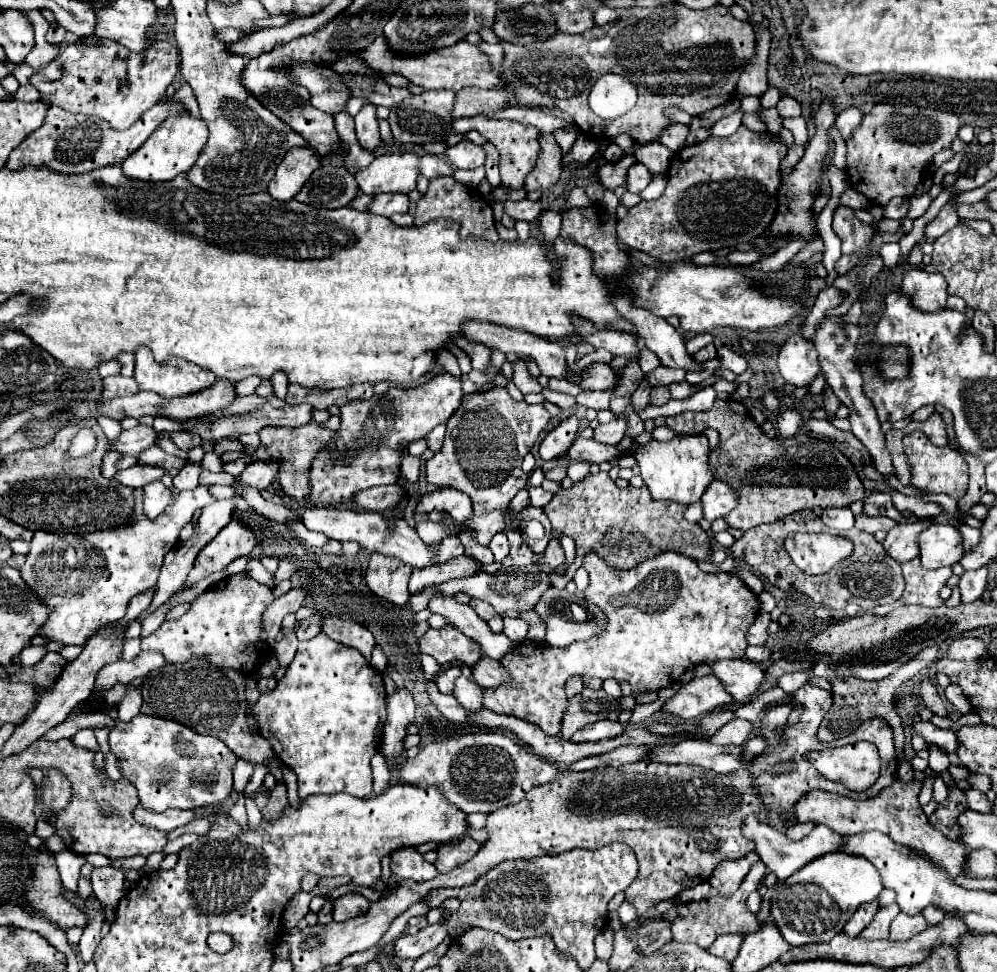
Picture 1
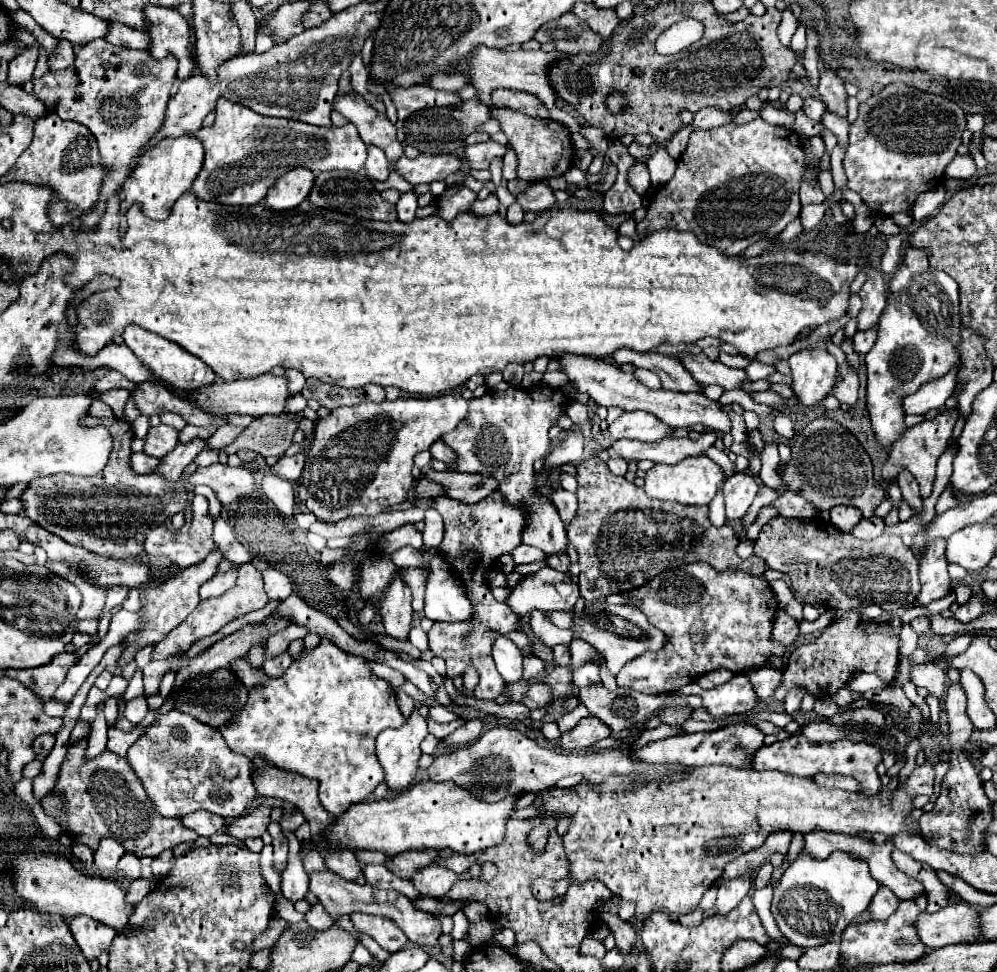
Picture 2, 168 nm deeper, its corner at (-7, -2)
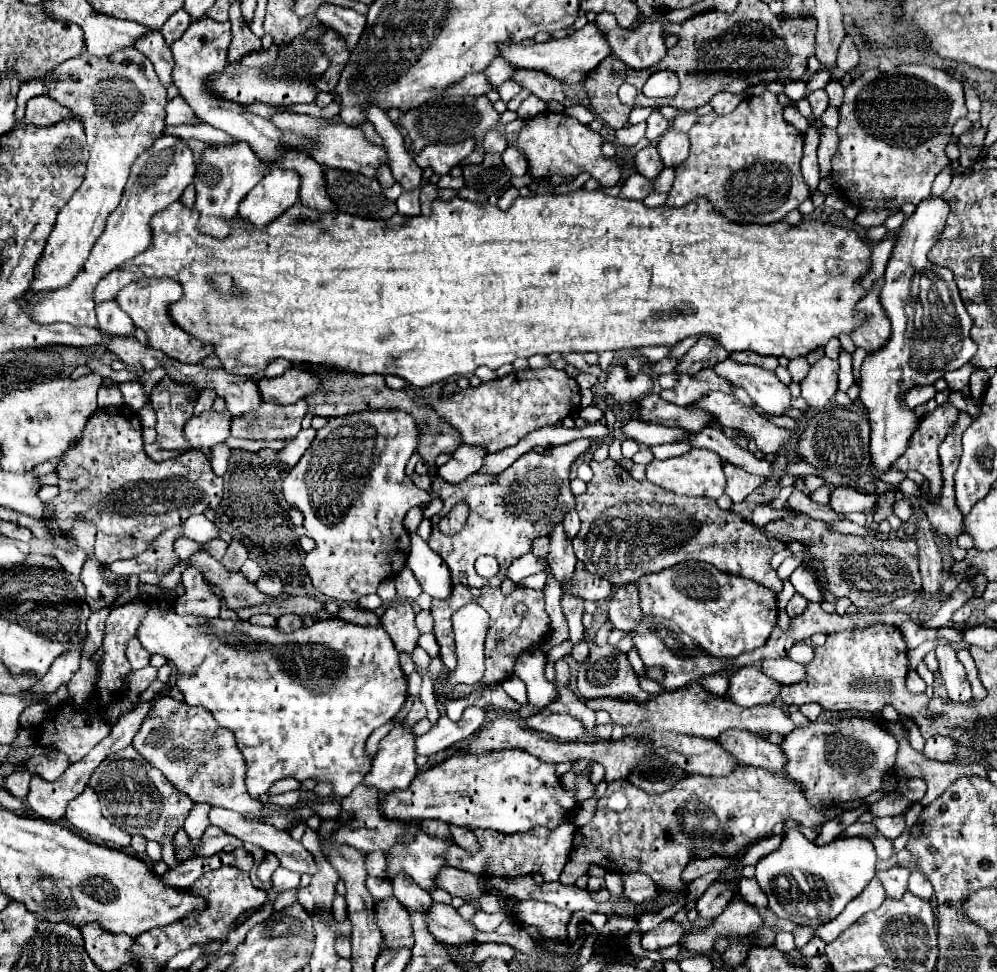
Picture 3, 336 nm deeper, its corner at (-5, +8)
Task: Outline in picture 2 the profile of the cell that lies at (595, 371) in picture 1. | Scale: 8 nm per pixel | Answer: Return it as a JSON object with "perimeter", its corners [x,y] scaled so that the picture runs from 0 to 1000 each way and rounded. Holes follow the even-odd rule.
{"perimeter":[[[580,365],[562,367],[562,382],[566,382],[570,386],[570,390],[574,394],[578,394],[580,402],[592,404],[592,408],[600,417],[606,417],[606,419],[618,417],[626,423],[644,421],[644,423],[650,423],[650,425],[658,427],[660,431],[664,431],[672,439],[704,437],[708,441],[732,445],[732,429],[726,423],[726,419],[720,413],[714,413],[714,410],[706,408],[704,404],[680,404],[680,402],[668,402],[668,400],[654,402],[648,396],[644,396],[636,388],[636,384],[626,384],[616,373],[610,373],[610,371],[604,371],[604,369],[584,369]]]}

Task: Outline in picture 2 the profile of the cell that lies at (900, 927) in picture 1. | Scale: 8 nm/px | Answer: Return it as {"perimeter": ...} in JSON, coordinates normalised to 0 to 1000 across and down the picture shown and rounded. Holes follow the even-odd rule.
{"perimeter":[[[967,927],[953,929],[941,939],[923,939],[919,956],[931,976],[973,970],[984,962],[983,937]]]}

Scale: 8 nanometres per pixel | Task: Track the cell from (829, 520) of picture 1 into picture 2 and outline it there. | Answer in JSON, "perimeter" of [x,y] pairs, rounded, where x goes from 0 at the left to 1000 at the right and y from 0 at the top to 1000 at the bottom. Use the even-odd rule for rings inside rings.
{"perimeter":[[[841,520],[837,524],[832,524],[832,538],[841,544],[841,546],[853,546],[861,536],[865,534],[865,528],[859,522],[849,522],[849,520]]]}

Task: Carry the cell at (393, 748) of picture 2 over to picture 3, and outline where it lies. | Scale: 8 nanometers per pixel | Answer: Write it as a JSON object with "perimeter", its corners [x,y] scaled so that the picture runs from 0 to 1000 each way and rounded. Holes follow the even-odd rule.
{"perimeter":[[[397,746],[381,762],[379,775],[375,777],[373,795],[369,795],[365,806],[381,814],[407,812],[413,799],[419,795],[415,781],[417,781],[417,756],[413,748]]]}

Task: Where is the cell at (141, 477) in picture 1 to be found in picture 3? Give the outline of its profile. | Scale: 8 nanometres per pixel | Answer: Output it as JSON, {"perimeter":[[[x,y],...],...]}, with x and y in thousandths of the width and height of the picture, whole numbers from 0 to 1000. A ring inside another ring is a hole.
{"perimeter":[[[211,421],[205,427],[193,429],[185,437],[185,450],[195,462],[209,464],[217,456],[227,454],[231,450],[231,431],[233,427],[229,423],[217,425],[215,421]]]}

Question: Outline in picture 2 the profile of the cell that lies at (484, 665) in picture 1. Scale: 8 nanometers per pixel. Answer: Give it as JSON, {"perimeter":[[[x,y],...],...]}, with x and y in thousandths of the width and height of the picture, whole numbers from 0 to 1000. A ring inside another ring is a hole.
{"perimeter":[[[534,703],[530,715],[524,719],[530,729],[550,729],[556,723],[554,707],[548,703]]]}

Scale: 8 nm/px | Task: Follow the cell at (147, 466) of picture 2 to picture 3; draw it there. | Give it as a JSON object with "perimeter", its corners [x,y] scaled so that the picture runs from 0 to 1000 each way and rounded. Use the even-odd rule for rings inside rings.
{"perimeter":[[[152,456],[152,458],[144,458],[144,464],[146,464],[146,468],[148,468],[152,474],[166,474],[166,472],[173,472],[173,470],[181,468],[181,466],[177,466],[177,464],[160,462],[160,458],[156,458],[156,456]]]}

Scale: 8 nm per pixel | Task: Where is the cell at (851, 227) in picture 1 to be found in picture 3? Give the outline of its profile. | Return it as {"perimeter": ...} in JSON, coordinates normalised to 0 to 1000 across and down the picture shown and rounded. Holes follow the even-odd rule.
{"perimeter":[[[873,297],[869,306],[865,306],[859,312],[859,320],[865,320],[869,326],[853,343],[857,355],[871,363],[883,359],[883,355],[891,351],[891,343],[893,343],[893,330],[881,310],[881,303],[883,303],[881,297]]]}

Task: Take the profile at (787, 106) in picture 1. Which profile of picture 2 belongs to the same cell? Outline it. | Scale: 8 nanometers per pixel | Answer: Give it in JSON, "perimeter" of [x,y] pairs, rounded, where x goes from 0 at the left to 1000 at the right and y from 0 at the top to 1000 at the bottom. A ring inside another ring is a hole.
{"perimeter":[[[810,100],[810,102],[806,102],[806,114],[808,114],[808,118],[810,118],[812,122],[822,124],[822,122],[824,122],[824,118],[826,118],[826,114],[828,114],[828,110],[826,110],[824,102]]]}

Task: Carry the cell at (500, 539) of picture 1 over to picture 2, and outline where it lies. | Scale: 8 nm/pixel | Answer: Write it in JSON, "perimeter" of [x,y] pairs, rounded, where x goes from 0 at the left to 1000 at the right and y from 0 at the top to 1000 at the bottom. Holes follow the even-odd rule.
{"perimeter":[[[522,561],[516,565],[514,569],[516,577],[518,579],[536,579],[536,577],[546,577],[550,571],[538,563],[532,563],[532,561]]]}

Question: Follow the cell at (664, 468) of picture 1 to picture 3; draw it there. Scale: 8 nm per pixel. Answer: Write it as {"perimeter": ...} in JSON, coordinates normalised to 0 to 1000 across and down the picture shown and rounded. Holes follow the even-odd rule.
{"perimeter":[[[692,462],[690,466],[674,472],[654,472],[648,478],[648,493],[664,503],[670,503],[678,509],[696,509],[696,511],[714,511],[720,513],[726,507],[726,487],[724,487],[724,474],[718,470],[718,466],[712,466],[710,462]]]}

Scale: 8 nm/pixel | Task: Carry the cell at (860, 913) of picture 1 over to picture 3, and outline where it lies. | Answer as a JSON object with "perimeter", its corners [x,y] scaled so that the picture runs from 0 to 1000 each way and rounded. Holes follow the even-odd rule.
{"perimeter":[[[895,892],[895,894],[889,894],[889,896],[881,896],[881,904],[883,908],[887,910],[887,917],[889,917],[889,923],[893,925],[903,925],[907,919],[909,919],[909,908],[911,908],[911,898],[913,894],[909,892]]]}

